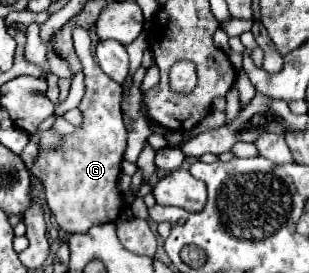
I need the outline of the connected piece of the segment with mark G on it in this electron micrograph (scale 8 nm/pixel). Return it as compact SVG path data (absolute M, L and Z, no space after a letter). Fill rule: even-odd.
M75 28L73 30L73 44L75 44L75 52L81 60L83 72L85 72L85 96L79 104L81 112L83 112L83 126L75 128L75 132L71 132L65 142L63 148L57 152L49 152L49 154L39 154L37 162L31 168L31 174L37 176L43 186L45 186L45 198L47 198L47 206L51 210L51 214L55 216L59 228L67 234L75 234L75 232L87 232L93 224L105 224L105 222L115 222L121 216L121 208L125 208L123 196L117 188L117 180L121 174L119 162L123 158L125 152L125 138L127 138L127 130L123 126L123 114L119 108L121 102L121 92L123 88L117 84L113 86L113 80L99 68L99 64L93 60L91 56L91 40L89 40L89 32L85 28Z

